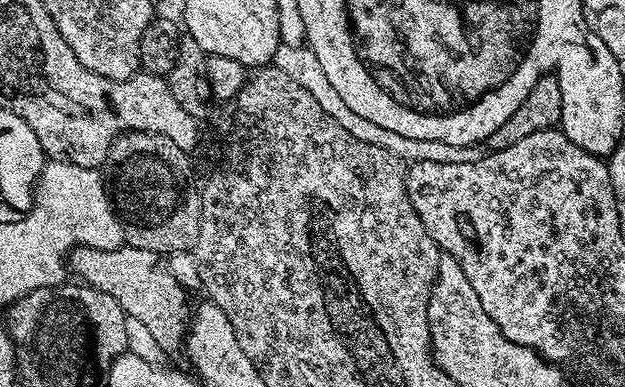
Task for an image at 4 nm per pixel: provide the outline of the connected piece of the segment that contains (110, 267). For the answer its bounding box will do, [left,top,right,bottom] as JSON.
[68,246,192,353]

